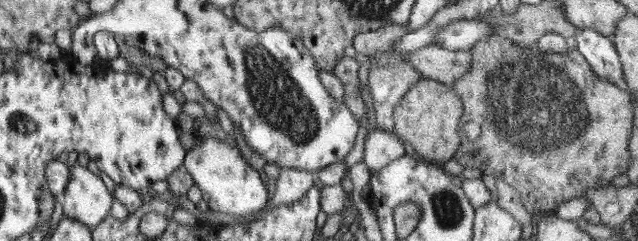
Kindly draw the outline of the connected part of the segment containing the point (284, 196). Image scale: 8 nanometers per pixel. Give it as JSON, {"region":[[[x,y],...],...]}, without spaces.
{"region":[[[282,168],[275,184],[272,203],[276,206],[299,202],[315,185],[311,173],[292,168]]]}

